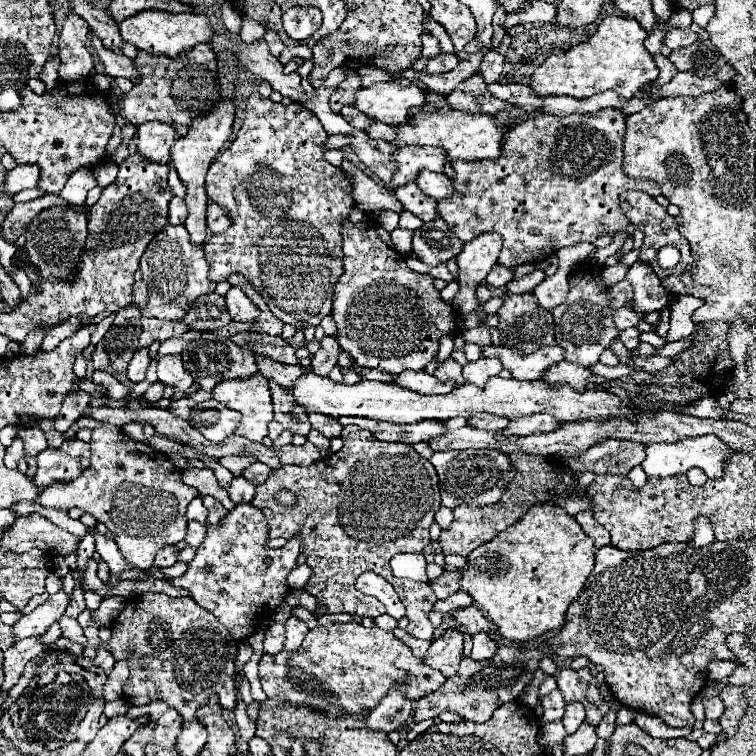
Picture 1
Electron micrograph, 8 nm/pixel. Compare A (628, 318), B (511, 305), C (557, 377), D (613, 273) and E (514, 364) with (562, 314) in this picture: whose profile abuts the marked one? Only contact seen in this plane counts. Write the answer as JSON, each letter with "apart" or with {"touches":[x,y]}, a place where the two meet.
{"A":{"touches":[613,323]},"B":{"touches":[554,327]},"C":{"touches":[576,363]},"D":{"touches":[601,280]},"E":{"touches":[562,348]}}

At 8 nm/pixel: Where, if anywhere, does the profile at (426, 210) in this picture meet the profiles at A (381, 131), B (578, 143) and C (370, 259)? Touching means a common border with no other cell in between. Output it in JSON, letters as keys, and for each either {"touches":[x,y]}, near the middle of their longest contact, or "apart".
{"A":"apart","B":{"touches":[438,211]},"C":"apart"}

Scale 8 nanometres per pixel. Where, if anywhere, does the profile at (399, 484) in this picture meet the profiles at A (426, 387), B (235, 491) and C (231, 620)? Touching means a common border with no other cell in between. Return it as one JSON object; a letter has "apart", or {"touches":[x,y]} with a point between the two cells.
{"A":"apart","B":{"touches":[254,494]},"C":{"touches":[265,518]}}

